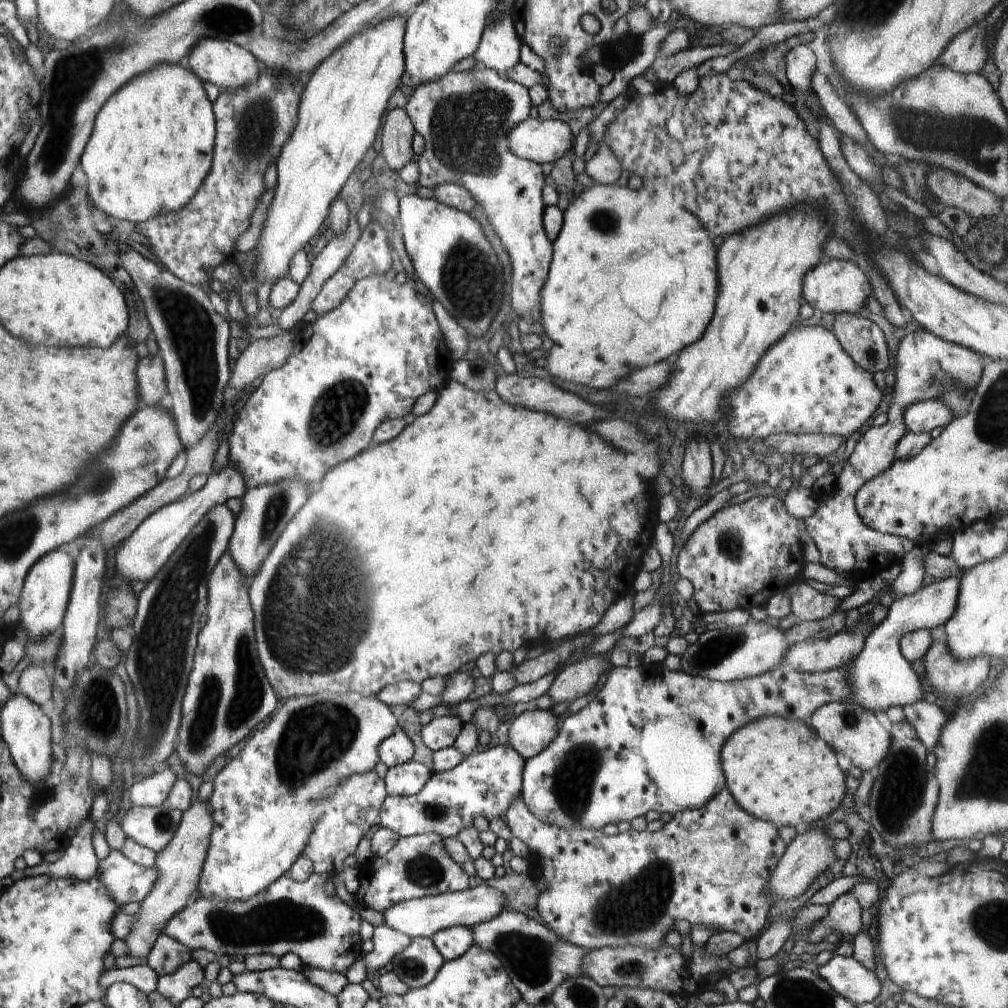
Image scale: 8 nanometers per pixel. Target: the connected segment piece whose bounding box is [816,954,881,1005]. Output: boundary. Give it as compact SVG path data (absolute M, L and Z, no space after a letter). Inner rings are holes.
M835 954L825 966L818 968L816 974L839 996L854 1005L872 1003L881 989L876 975L853 957L845 958Z

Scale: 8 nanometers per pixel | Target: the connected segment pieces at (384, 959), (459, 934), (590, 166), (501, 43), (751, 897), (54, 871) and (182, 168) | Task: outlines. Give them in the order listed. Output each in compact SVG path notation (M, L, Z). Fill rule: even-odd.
M384 924L374 928L372 936L373 950L363 955L367 970L378 970L391 962L402 950L411 943L412 938Z
M457 925L434 934L431 942L446 962L461 958L473 946L473 935L470 928Z
M602 141L586 162L586 174L598 185L614 185L623 171L613 151Z
M508 12L494 24L489 24L482 36L479 48L472 56L479 66L506 74L520 63L521 43Z
M725 787L720 793L717 793L705 806L702 808L694 809L694 810L684 810L682 812L678 812L678 814L674 814L674 817L668 824L664 824L664 828L662 830L658 830L658 832L636 832L636 830L626 830L626 832L620 832L617 836L606 836L602 829L584 829L580 826L570 829L562 829L561 827L550 825L546 823L542 818L535 816L530 810L526 807L526 804L522 801L521 792L520 797L515 799L511 804L509 809L506 812L504 817L505 824L508 826L512 835L514 837L518 837L522 842L528 846L530 849L530 853L536 852L536 854L540 855L540 859L542 859L542 865L538 868L540 872L540 876L542 879L546 880L546 884L548 888L544 888L542 892L540 892L539 896L537 897L537 912L541 915L542 924L544 924L551 932L554 932L555 936L558 936L560 941L581 947L582 949L587 949L588 951L594 951L596 949L602 948L623 948L626 946L634 946L640 949L649 949L655 950L660 949L665 944L665 939L667 934L669 934L674 928L673 925L676 922L680 922L680 920L684 920L684 922L689 922L692 927L693 926L704 926L708 929L711 929L714 933L721 933L722 931L727 931L730 933L737 933L740 937L744 940L755 940L755 937L764 929L766 926L766 916L768 916L768 912L771 909L771 899L768 899L765 896L765 885L773 872L773 869L776 867L778 860L784 855L787 846L784 844L783 840L780 838L779 833L777 832L778 828L772 825L769 821L764 821L758 818L755 818L753 815L746 813L735 801L734 798L731 796L729 789Z
M88 818L80 826L60 860L56 860L54 863L43 861L37 866L27 867L23 870L24 877L34 878L34 876L47 875L56 879L68 879L70 883L87 882L97 877L99 860L92 844L95 825Z
M158 66L124 86L109 98L97 115L93 135L81 157L88 179L87 197L106 217L142 225L151 219L176 213L188 205L211 168L217 134L216 118L203 83L194 73L178 66Z

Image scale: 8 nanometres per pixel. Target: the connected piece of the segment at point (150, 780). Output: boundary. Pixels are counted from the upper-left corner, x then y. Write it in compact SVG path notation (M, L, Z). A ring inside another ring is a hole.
M168 766L161 767L159 772L131 782L130 800L133 805L160 807L176 782L177 777Z

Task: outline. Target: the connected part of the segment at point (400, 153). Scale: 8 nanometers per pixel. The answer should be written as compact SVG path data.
M401 104L386 116L386 126L382 128L382 155L388 167L399 172L413 161L413 136L415 129Z

